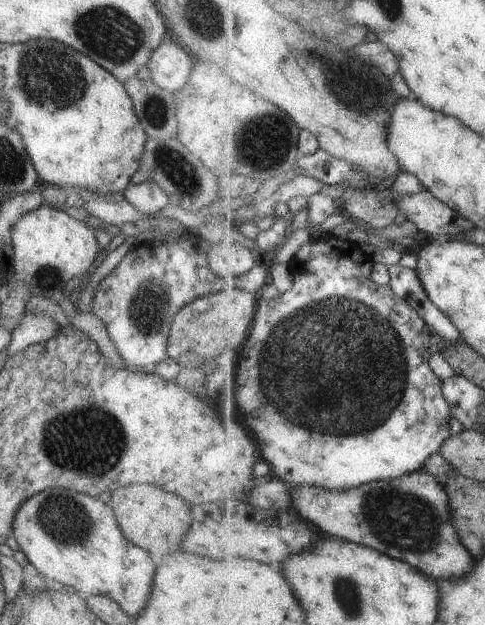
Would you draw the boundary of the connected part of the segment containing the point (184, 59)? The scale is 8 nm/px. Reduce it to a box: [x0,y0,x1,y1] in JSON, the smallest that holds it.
[148,38,194,92]

